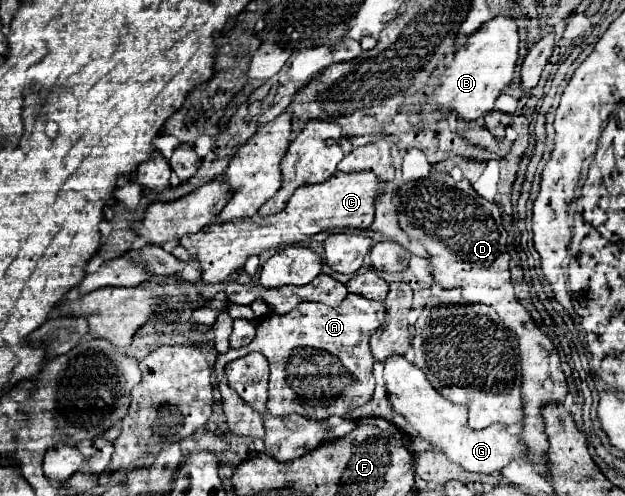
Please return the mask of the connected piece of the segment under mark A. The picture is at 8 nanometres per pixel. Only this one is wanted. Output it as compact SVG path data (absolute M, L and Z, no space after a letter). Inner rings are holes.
M349 293L339 307L307 303L307 313L295 309L287 315L271 313L263 317L247 347L229 349L229 353L219 355L215 363L215 377L219 379L229 429L235 435L245 437L263 437L265 433L263 415L253 411L225 379L225 365L251 351L265 355L271 369L269 397L265 405L271 417L287 417L291 413L299 413L309 419L327 419L333 415L343 417L351 409L369 403L375 389L375 359L369 349L369 337L385 323L385 311L387 307L383 303Z

